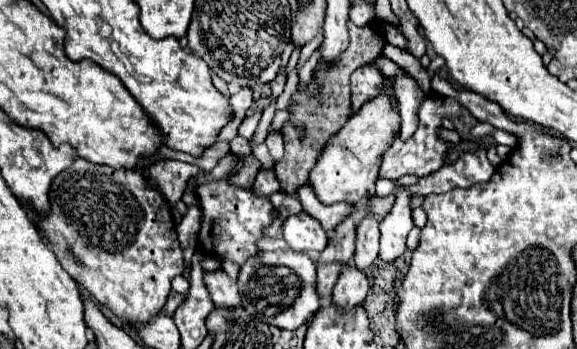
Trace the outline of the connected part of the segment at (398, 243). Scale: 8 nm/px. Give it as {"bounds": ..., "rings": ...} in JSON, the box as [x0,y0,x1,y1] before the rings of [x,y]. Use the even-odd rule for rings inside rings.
{"bounds":[380,187,414,261],"rings":[[[406,187],[396,193],[392,211],[382,219],[380,227],[380,257],[384,261],[394,261],[406,251],[408,231],[414,227],[412,221],[412,195]]]}

